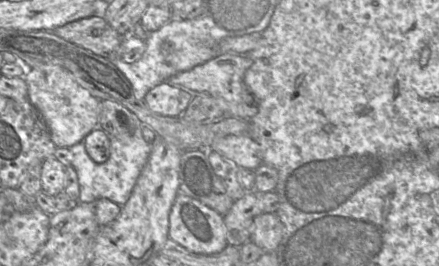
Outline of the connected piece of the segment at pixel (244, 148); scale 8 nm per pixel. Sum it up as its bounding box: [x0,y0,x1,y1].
[212,135,263,170]

